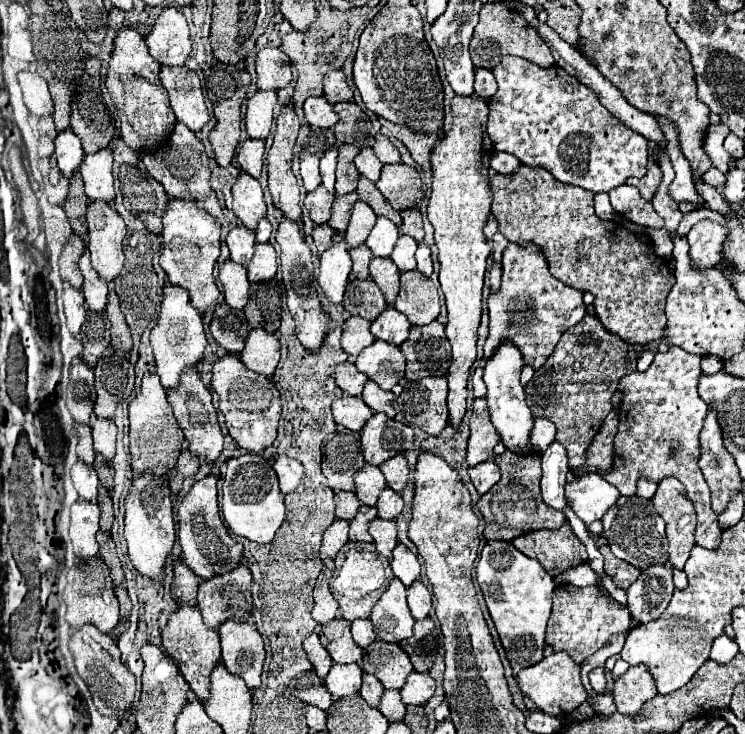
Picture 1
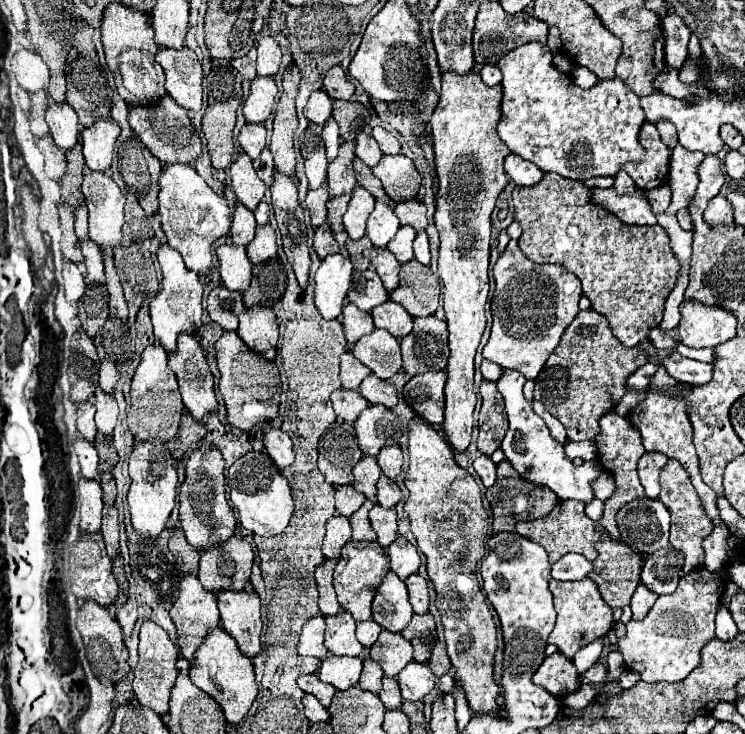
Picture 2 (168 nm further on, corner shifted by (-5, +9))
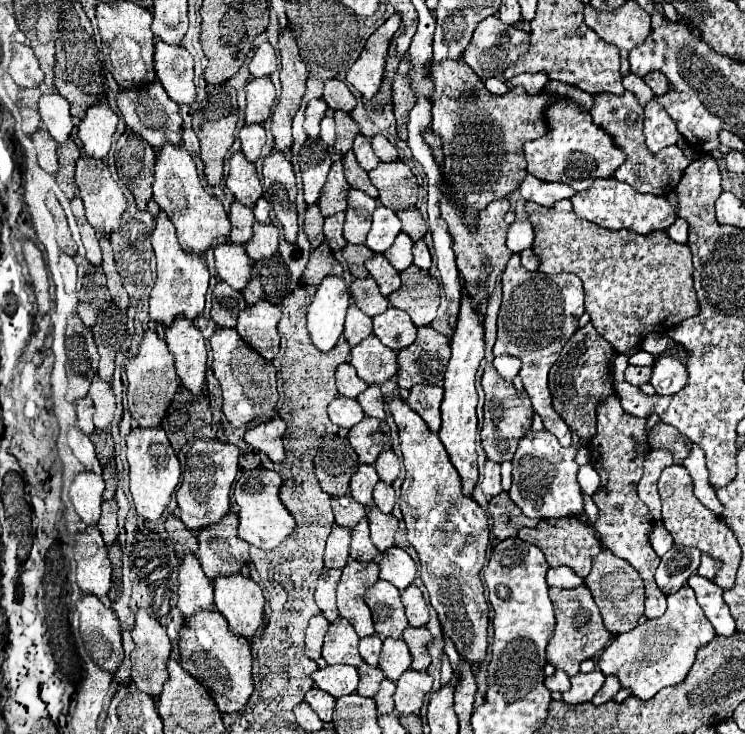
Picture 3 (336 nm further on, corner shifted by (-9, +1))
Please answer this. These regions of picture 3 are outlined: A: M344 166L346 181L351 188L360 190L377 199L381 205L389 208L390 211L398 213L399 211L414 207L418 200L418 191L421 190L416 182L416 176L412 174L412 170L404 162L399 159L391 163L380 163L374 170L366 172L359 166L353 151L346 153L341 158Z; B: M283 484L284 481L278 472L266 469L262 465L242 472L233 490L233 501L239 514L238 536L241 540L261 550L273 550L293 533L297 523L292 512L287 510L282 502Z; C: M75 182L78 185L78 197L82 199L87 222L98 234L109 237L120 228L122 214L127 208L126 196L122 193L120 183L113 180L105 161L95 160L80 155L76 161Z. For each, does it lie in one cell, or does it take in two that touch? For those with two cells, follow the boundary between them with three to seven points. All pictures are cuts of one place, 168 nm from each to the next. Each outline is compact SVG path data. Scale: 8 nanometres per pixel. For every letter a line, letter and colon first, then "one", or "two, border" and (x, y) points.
A: two, border (368, 172), (369, 180), (377, 190), (377, 199)
B: one
C: one

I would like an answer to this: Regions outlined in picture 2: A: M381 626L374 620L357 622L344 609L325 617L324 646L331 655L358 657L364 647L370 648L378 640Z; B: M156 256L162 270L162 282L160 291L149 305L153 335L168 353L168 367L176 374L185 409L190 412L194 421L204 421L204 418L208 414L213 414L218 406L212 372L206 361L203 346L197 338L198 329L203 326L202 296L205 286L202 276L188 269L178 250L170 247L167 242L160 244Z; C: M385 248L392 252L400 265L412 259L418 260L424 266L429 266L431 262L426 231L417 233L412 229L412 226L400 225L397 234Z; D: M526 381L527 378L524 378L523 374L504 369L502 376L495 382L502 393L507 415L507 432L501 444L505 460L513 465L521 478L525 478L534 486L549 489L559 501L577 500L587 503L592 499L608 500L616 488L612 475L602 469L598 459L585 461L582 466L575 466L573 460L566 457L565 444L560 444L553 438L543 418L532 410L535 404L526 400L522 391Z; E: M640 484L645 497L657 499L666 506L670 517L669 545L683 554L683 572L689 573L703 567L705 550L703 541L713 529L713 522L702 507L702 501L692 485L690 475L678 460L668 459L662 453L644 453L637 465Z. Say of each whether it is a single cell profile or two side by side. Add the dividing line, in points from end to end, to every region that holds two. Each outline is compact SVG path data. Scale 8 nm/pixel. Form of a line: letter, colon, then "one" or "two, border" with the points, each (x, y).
A: two, border (357, 623), (354, 630), (356, 638), (365, 646)
B: two, border (196, 335), (185, 332), (180, 333), (177, 336), (174, 349), (168, 353)
C: two, border (416, 232), (412, 240), (412, 254), (414, 258)
D: two, border (605, 471), (590, 485), (594, 498)
E: two, border (668, 459), (659, 472), (658, 481), (660, 488), (657, 498)

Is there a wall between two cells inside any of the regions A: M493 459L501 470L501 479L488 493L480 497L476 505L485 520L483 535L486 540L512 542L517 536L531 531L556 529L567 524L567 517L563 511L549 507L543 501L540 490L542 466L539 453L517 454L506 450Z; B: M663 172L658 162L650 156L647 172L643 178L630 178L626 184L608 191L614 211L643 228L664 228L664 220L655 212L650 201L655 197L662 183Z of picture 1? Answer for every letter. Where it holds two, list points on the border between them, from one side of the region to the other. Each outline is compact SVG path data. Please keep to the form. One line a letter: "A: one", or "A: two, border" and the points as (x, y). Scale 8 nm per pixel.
A: one
B: two, border (625, 184), (633, 185), (649, 202)

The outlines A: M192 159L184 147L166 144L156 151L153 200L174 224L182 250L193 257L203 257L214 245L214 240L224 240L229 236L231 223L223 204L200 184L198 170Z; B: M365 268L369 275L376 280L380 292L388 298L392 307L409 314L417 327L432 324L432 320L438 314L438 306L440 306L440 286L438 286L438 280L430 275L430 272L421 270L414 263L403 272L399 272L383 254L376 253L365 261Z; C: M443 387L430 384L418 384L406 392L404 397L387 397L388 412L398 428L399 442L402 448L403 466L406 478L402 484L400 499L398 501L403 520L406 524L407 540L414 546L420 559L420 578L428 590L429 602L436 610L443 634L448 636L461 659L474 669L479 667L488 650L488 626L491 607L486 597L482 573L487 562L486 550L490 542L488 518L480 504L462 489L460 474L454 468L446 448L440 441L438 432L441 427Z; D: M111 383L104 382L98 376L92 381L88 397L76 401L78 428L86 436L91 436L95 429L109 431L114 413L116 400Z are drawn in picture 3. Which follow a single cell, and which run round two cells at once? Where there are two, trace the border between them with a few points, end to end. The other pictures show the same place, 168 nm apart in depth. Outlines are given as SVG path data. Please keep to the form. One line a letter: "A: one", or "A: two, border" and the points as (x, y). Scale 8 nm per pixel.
A: one
B: two, border (400, 272), (400, 285), (386, 296)
C: two, border (405, 398), (405, 403), (437, 434)
D: two, border (88, 397), (94, 408), (92, 421), (95, 428)

